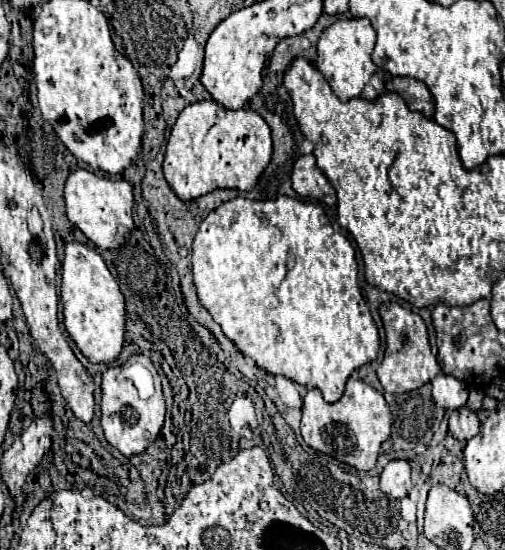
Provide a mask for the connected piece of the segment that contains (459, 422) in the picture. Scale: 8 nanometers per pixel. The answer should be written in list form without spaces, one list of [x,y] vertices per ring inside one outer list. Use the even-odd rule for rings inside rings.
[[[463,406],[459,410],[453,410],[449,414],[449,434],[455,436],[461,442],[473,438],[479,432],[479,426],[481,426],[479,418],[467,406]]]

